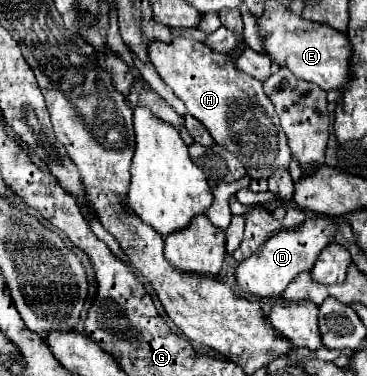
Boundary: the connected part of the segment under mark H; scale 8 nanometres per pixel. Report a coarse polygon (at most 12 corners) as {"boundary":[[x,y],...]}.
{"boundary":[[150,43],[160,79],[252,179],[290,147],[258,79],[228,53]]}

